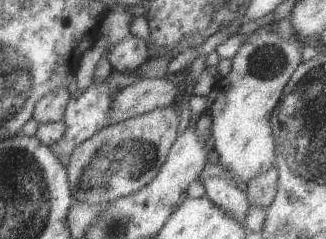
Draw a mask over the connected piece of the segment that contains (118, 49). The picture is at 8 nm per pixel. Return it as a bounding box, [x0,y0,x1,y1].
[109,35,150,73]

